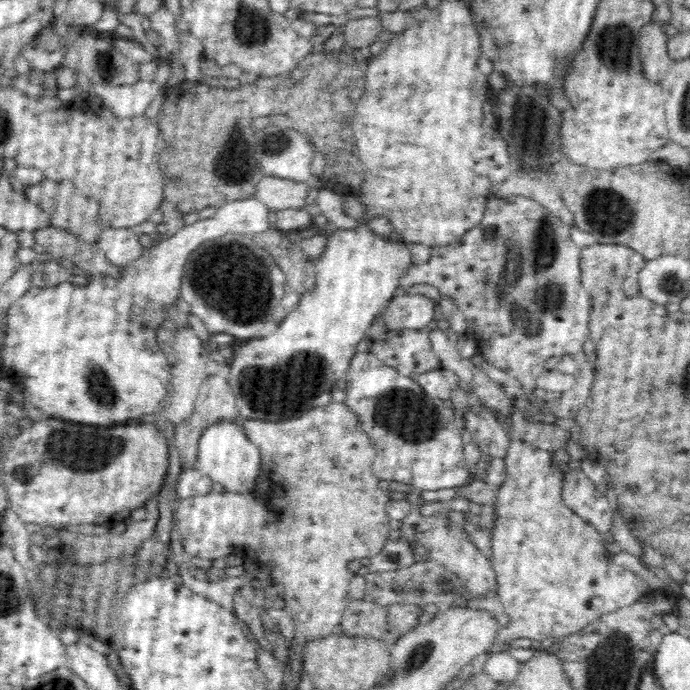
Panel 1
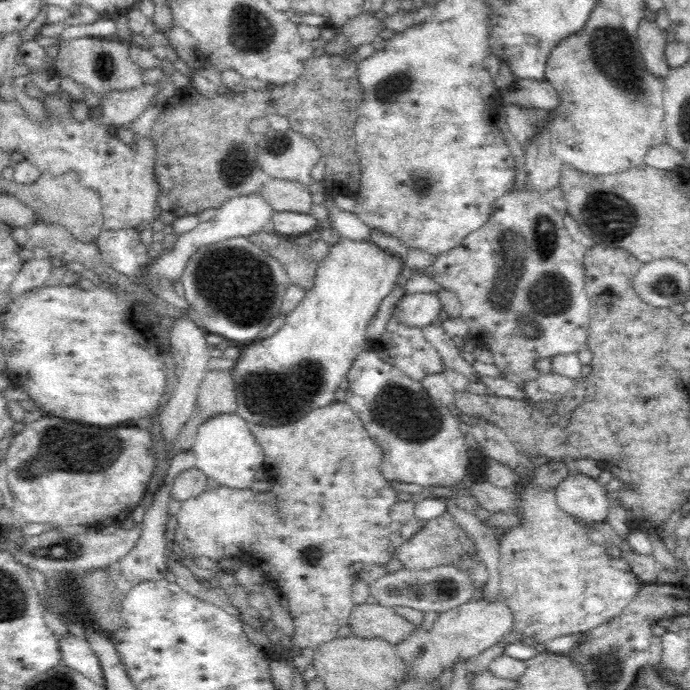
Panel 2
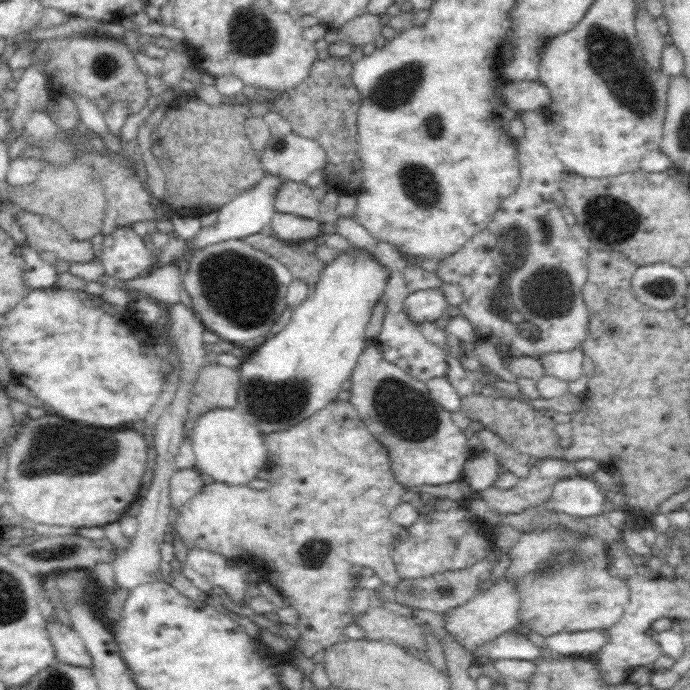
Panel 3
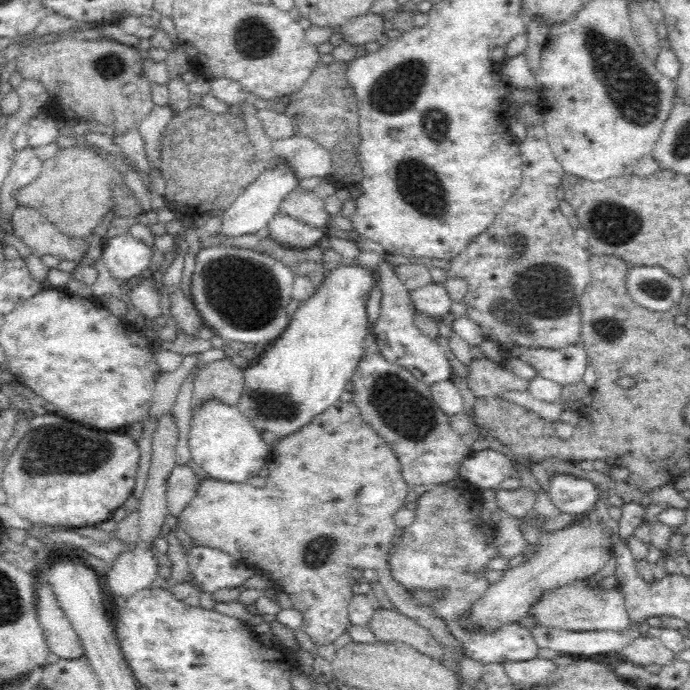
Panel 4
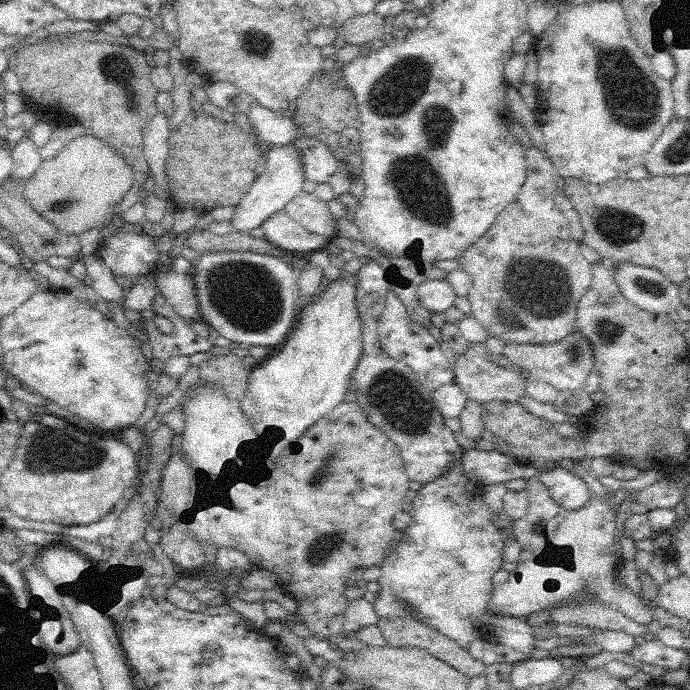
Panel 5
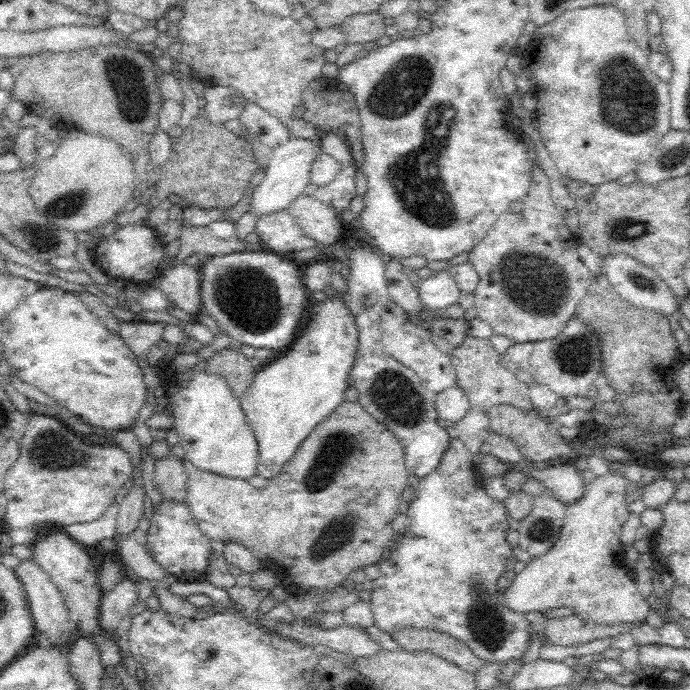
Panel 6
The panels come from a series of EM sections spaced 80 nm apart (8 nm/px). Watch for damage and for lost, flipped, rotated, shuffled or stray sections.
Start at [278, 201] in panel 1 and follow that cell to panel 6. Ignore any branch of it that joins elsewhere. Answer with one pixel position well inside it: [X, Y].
[315, 218]

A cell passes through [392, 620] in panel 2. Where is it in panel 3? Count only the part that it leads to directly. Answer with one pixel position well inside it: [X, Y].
[379, 623]

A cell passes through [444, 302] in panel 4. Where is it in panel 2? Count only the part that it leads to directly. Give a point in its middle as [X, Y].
[422, 310]

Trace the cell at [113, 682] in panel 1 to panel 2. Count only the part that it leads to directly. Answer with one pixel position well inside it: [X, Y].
[75, 653]

